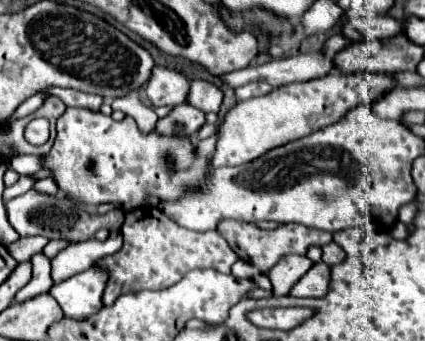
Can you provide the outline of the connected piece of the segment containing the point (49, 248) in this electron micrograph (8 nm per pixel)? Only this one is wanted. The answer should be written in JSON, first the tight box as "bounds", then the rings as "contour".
{"bounds":[44,239,72,259],"contour":[[[54,239],[54,241],[50,241],[46,247],[44,247],[44,253],[52,259],[54,255],[58,255],[62,249],[66,249],[66,247],[70,247],[72,243],[68,241],[68,239]]]}

